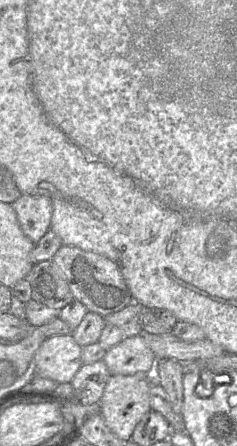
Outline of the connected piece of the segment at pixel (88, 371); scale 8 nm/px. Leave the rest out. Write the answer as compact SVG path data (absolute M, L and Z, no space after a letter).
M99 360L84 364L70 382L75 397L85 406L98 406L107 381L111 377L105 362Z

